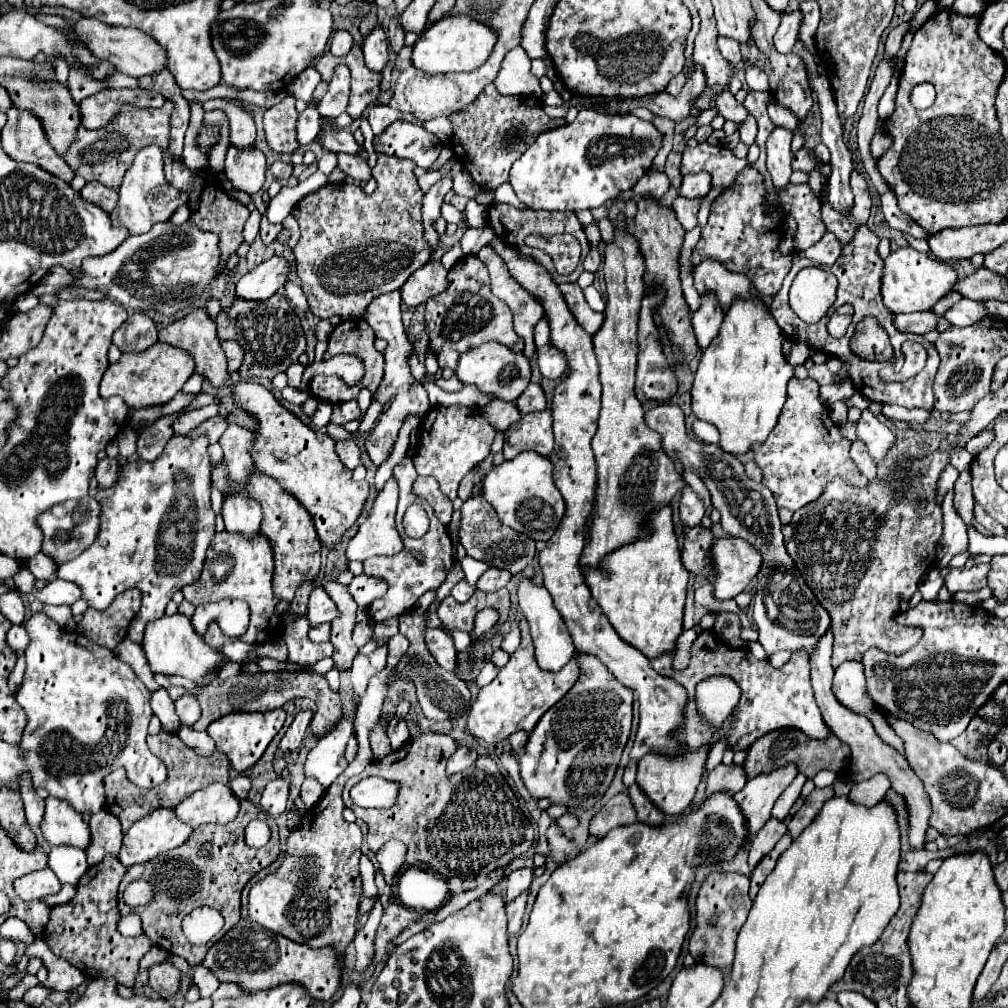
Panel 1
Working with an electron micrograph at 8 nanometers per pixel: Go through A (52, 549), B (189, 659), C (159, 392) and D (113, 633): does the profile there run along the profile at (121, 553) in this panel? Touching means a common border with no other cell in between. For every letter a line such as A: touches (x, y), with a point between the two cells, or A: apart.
A: touches (93, 540)
B: touches (148, 624)
C: apart
D: touches (113, 601)

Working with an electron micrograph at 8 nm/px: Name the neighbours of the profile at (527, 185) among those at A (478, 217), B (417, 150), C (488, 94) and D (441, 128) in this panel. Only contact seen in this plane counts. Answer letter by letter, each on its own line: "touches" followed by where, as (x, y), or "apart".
A: apart
B: apart
C: touches (529, 146)
D: apart

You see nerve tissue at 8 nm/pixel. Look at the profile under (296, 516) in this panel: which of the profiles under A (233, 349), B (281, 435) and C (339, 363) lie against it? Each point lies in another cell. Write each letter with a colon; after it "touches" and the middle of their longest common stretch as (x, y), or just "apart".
A: apart
B: touches (296, 500)
C: apart

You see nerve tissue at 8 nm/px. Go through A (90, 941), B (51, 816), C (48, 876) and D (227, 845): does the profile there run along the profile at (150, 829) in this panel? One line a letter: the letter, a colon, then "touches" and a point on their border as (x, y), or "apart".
A: touches (121, 862)
B: apart
C: apart
D: touches (163, 852)

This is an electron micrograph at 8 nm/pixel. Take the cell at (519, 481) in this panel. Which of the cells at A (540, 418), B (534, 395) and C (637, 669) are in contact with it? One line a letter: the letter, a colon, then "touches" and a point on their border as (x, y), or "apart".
A: touches (527, 450)
B: apart
C: touches (558, 492)

